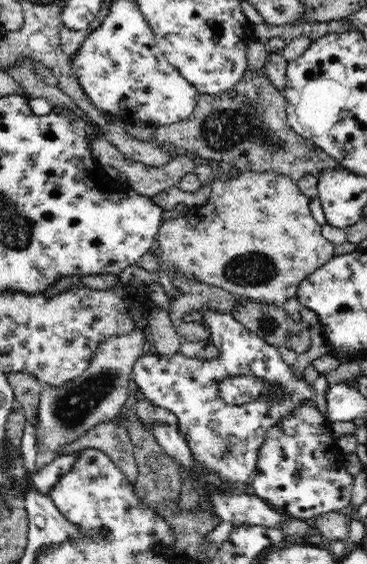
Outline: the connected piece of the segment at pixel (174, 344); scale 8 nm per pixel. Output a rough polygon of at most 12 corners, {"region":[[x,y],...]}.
{"region":[[155,307],[145,331],[152,351],[168,356],[179,352],[183,341],[168,311]]}

